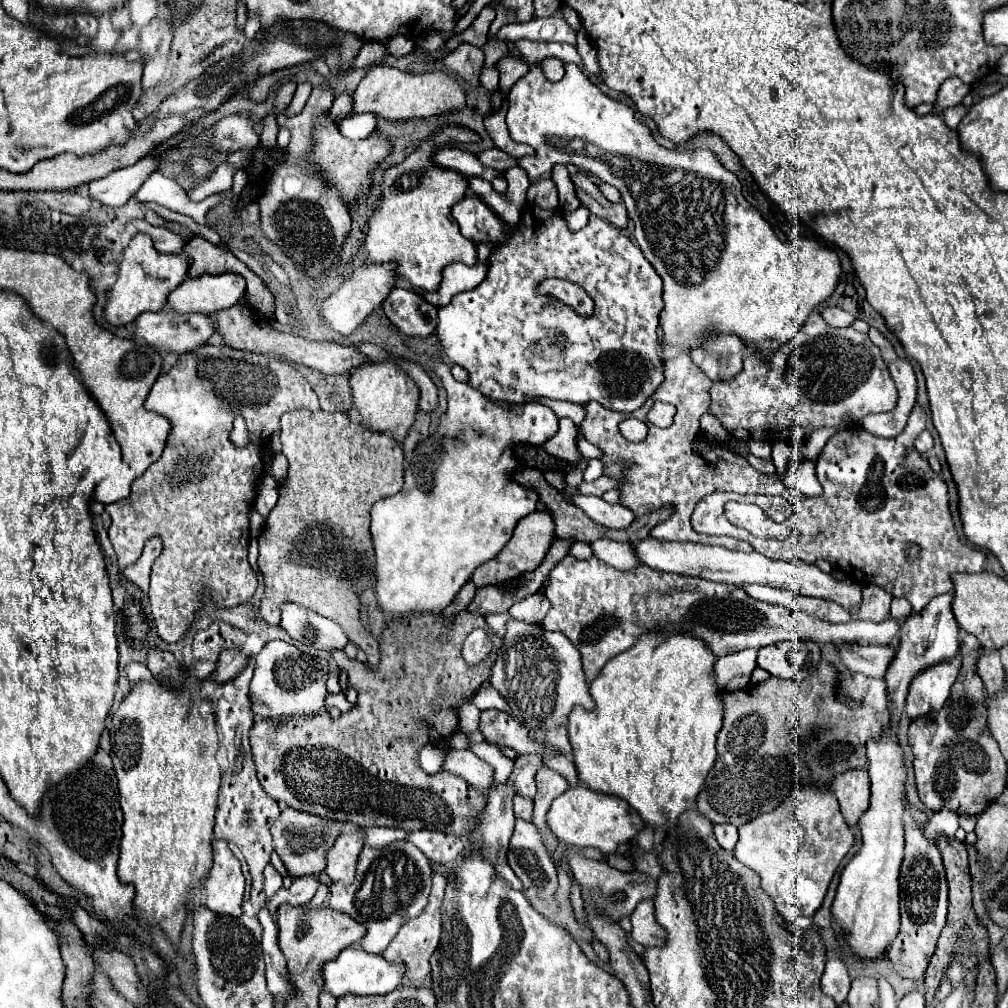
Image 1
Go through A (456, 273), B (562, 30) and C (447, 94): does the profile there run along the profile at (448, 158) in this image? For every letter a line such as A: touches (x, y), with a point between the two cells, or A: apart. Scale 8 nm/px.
A: apart
B: apart
C: apart

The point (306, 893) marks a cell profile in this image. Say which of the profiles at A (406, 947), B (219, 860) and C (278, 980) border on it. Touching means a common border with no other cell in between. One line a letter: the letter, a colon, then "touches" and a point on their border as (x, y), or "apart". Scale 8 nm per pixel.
A: apart
B: apart
C: touches (268, 912)

